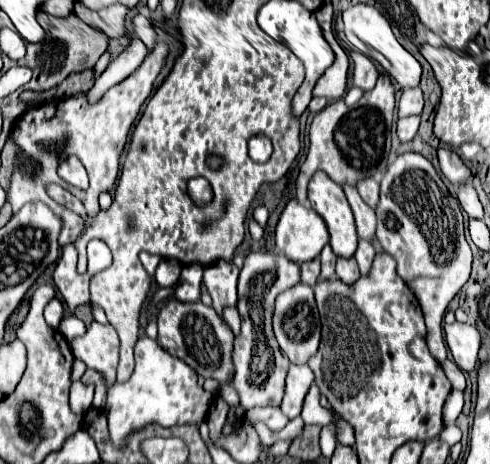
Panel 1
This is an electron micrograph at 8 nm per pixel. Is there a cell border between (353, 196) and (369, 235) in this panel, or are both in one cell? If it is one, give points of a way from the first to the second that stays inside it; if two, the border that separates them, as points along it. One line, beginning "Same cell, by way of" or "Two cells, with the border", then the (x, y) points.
Same cell, by way of (364, 229)

